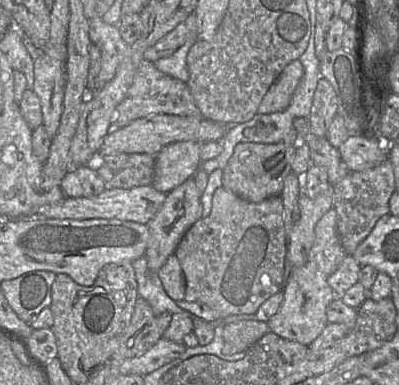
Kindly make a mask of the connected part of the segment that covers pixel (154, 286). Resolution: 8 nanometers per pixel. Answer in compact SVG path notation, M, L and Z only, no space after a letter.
M145 256L133 261L132 267L136 275L139 296L146 300L156 313L182 314L192 318L193 324L204 321L181 309L176 301L168 296L157 274L149 270Z

